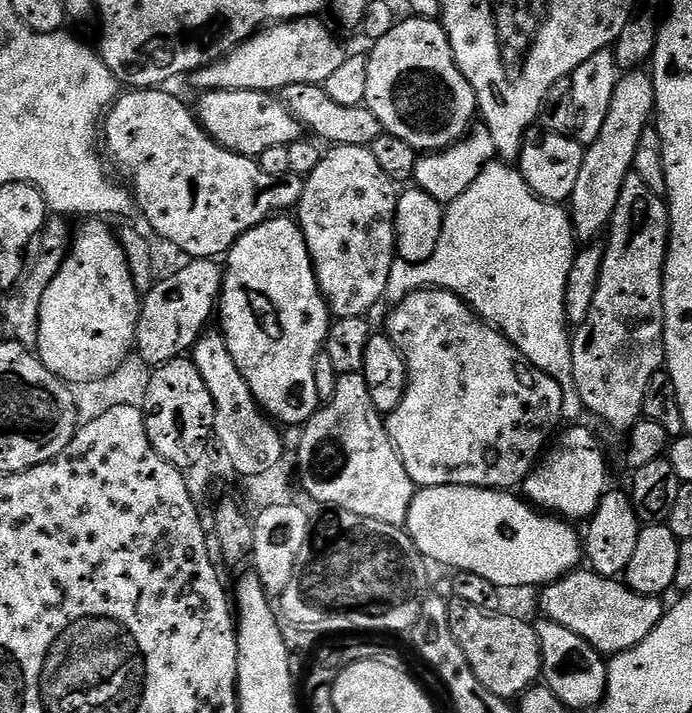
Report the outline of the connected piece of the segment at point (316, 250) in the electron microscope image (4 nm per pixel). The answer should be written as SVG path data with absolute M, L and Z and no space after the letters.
M341 144L329 147L323 153L318 162L318 166L314 166L314 170L307 176L304 181L304 193L299 204L294 209L295 219L300 225L302 234L306 238L306 246L308 253L312 259L312 265L316 271L316 281L320 287L320 293L324 295L324 300L328 303L329 313L335 319L342 318L358 318L359 316L367 317L368 311L375 306L381 299L385 299L388 283L390 282L390 270L392 269L392 261L397 259L396 254L396 198L398 195L397 185L388 177L386 170L382 170L382 166L378 166L378 161L374 159L371 147L363 148L362 146L342 146Z

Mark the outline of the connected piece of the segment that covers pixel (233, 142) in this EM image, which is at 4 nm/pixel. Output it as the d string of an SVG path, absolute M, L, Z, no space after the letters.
M218 90L217 92L206 92L199 97L200 105L195 105L194 111L204 128L205 132L224 148L239 156L250 156L259 158L262 150L270 150L270 146L282 146L287 148L295 140L301 139L302 129L300 123L288 112L288 109L280 103L275 95L266 92L255 92L254 90Z

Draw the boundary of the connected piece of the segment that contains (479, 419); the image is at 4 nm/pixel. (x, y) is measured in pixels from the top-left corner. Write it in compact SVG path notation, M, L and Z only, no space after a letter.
M420 288L416 292L410 292L405 300L399 301L393 308L396 309L388 316L386 334L404 356L408 367L408 385L402 402L387 417L386 427L388 437L392 439L392 445L398 450L402 458L402 466L406 466L406 474L410 474L412 483L420 488L437 488L457 484L471 488L498 488L501 490L515 489L515 484L516 487L523 485L529 472L541 459L546 445L561 427L559 424L565 419L562 414L562 386L558 386L558 382L554 382L550 374L535 368L498 329L493 328L491 324L478 316L465 300L460 296L455 296L453 292L447 292L445 288Z

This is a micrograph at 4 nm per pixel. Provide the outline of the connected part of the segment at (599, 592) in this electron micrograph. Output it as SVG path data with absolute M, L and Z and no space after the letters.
M577 570L568 573L553 584L547 585L540 596L540 608L547 619L558 622L558 626L566 626L566 630L574 630L574 634L582 634L590 646L594 646L601 654L615 654L636 648L650 630L658 626L666 611L665 601L659 596L643 596L616 578L600 576L591 570Z

